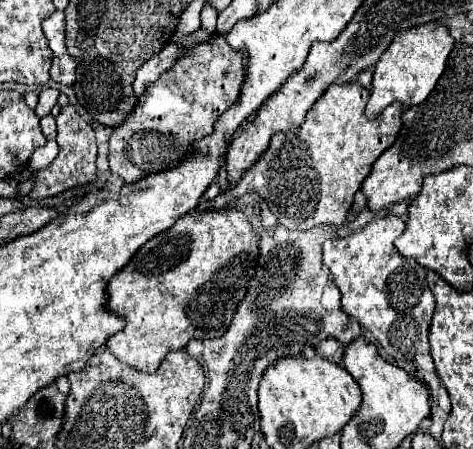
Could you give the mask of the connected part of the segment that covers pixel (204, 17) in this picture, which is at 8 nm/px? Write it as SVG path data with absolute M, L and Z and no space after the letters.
M205 4L201 10L201 28L215 32L215 24L217 24L217 10L211 4Z

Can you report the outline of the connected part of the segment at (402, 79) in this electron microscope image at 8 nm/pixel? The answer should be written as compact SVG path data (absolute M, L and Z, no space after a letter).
M427 22L423 26L415 26L411 30L397 34L397 38L391 42L391 46L383 52L383 56L375 64L371 98L367 102L365 116L377 118L393 102L399 102L403 108L421 104L431 94L439 76L443 74L453 44L455 44L453 36L439 22Z

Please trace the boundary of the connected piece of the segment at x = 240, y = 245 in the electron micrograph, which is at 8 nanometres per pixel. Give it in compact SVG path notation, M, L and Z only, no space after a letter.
M215 210L215 212L193 212L193 214L189 212L189 214L185 214L183 218L179 218L179 220L175 222L175 226L171 226L169 230L165 230L165 232L153 236L145 246L141 246L141 248L137 250L137 254L129 260L129 264L123 266L121 272L117 272L117 274L109 280L109 284L107 284L107 310L109 310L111 314L117 314L119 318L125 320L125 330L117 332L115 336L111 336L111 338L107 340L107 350L109 350L115 358L119 358L121 362L125 362L127 366L133 366L135 370L153 374L153 372L157 370L157 366L161 364L161 360L167 356L167 352L185 348L187 342L193 340L193 338L219 338L219 336L227 330L227 326L229 326L229 322L231 322L231 316L233 316L233 312L235 312L235 306L237 306L237 304L243 300L243 296L245 296L245 286L247 286L249 276L253 274L253 268L255 268L255 262L257 262L257 240L259 240L259 236L253 232L249 220L245 218L245 214L243 214L241 210Z

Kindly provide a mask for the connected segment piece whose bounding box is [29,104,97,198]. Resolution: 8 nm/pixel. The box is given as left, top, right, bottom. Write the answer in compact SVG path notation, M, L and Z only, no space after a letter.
M67 104L61 108L59 116L57 116L57 144L59 144L59 154L53 160L53 164L49 164L47 168L39 170L35 176L35 188L31 190L29 196L33 198L47 198L47 196L55 196L61 194L69 188L77 188L77 186L85 186L95 182L97 178L97 170L95 170L95 158L97 158L97 142L95 142L95 134L93 128L77 114L77 110Z

